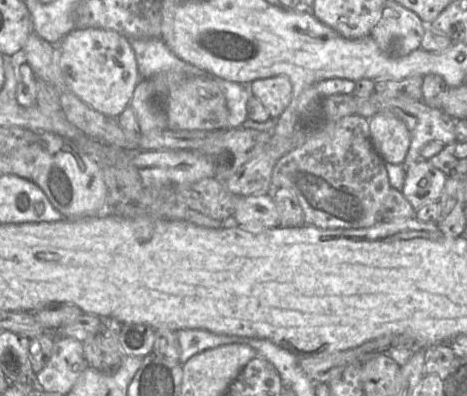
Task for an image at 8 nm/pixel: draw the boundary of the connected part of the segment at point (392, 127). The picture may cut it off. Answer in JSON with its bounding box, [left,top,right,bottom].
[369,112,410,164]

